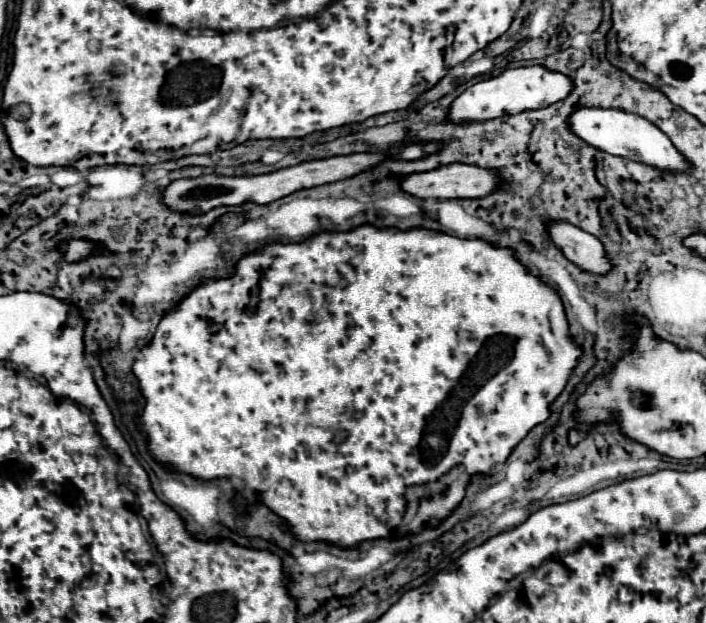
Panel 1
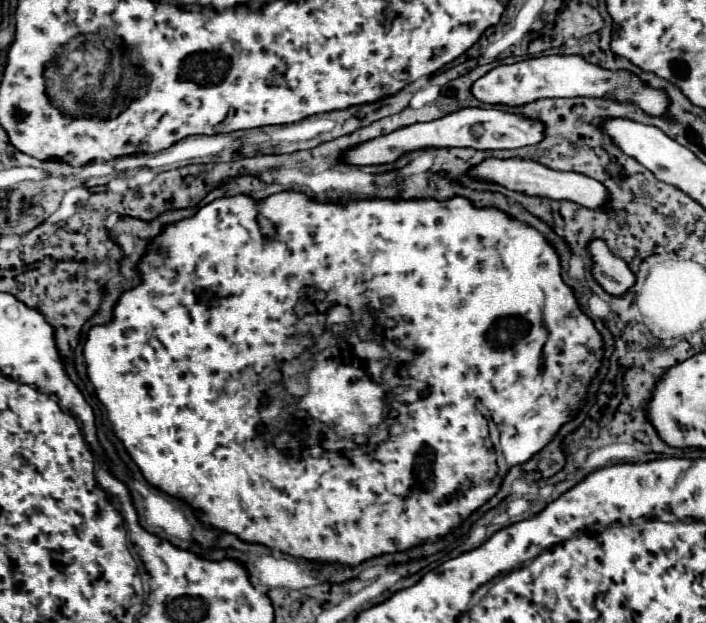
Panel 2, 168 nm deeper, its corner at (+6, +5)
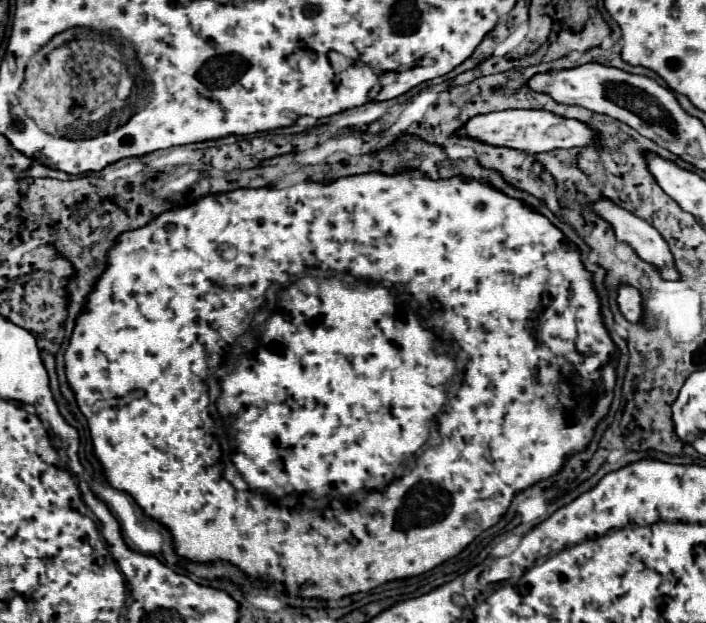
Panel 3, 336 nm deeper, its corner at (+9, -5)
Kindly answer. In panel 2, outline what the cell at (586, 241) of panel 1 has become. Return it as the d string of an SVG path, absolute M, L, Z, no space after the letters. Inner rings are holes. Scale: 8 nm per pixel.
M603 239L591 241L591 245L587 245L587 251L593 261L591 273L607 293L623 295L635 283L635 275L631 273L627 263L617 257Z

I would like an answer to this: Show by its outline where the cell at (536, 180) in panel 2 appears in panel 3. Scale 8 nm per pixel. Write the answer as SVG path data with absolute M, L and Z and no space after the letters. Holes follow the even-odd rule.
M610 199L598 201L594 205L594 211L614 227L616 237L628 243L638 253L640 259L654 265L662 279L680 281L680 273L676 271L670 247L652 225L632 215L630 211L616 207Z

